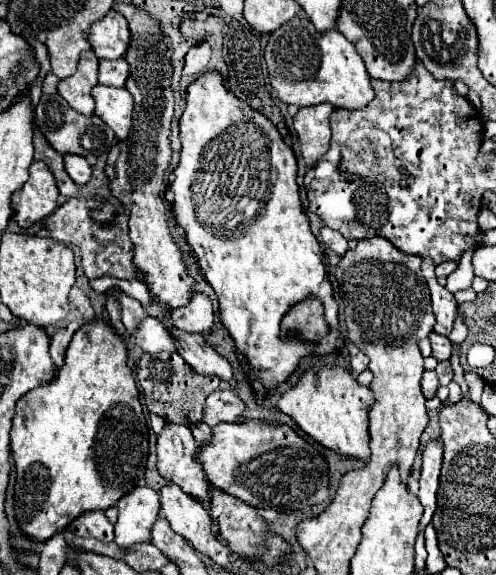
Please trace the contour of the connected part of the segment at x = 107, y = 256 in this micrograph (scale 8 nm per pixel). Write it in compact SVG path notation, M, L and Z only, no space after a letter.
M86 197L86 199L62 201L58 205L58 209L52 215L48 215L44 221L44 227L50 231L50 237L56 243L62 243L68 247L74 243L80 249L82 269L88 279L96 279L102 275L110 275L110 277L118 277L118 279L136 279L136 267L132 263L134 245L128 239L128 227L126 227L128 211L122 207L118 211L118 223L114 223L114 227L106 227L106 231L102 231L102 227L94 227L94 223L90 223L90 217L86 215L86 203L104 203L104 199Z

